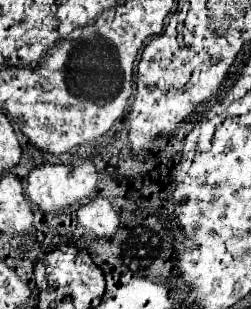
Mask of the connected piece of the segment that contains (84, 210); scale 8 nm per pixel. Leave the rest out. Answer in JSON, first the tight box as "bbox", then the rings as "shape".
{"bbox":[76,197,120,237],"shape":[[[94,197],[92,201],[84,203],[76,211],[78,223],[86,227],[88,231],[94,231],[98,237],[110,237],[116,231],[104,231],[104,229],[118,229],[120,219],[118,213],[114,211],[112,203],[104,197]]]}

